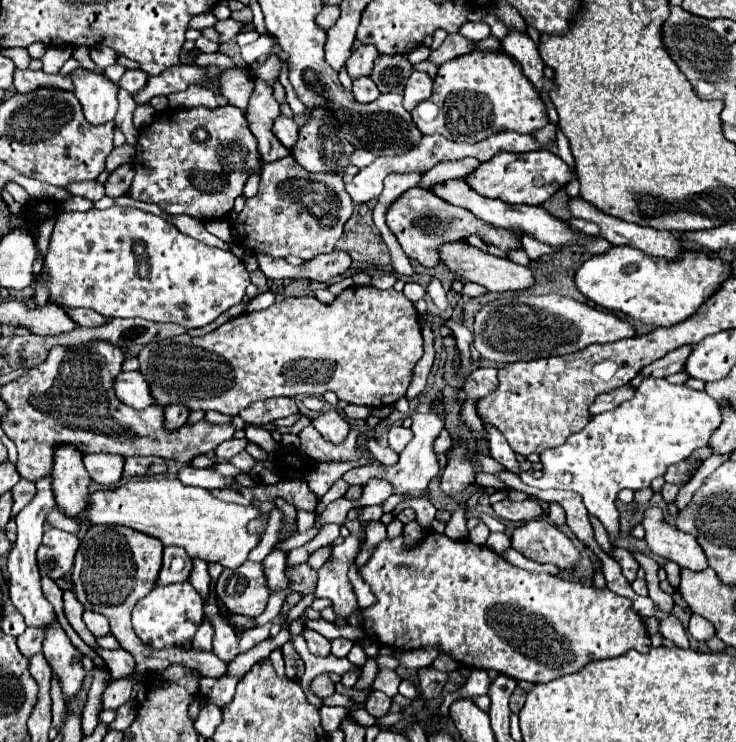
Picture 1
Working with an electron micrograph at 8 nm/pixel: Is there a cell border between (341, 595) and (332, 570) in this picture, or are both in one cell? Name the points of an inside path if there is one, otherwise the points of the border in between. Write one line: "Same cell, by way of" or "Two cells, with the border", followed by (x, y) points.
Same cell, by way of (343, 590)

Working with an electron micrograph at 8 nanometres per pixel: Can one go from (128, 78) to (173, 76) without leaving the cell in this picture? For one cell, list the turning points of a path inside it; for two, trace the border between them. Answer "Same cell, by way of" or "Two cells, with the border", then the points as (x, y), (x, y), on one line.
Two cells, with the border (132, 94), (133, 92), (138, 92), (141, 88), (145, 87), (145, 84), (148, 82), (149, 76)

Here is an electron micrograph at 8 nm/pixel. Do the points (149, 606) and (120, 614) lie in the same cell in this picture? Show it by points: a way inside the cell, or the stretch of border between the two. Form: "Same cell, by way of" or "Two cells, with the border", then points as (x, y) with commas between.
Two cells, with the border (155, 587), (149, 595), (146, 595), (136, 603), (131, 614), (133, 629), (136, 635), (150, 647), (163, 649), (179, 646)

